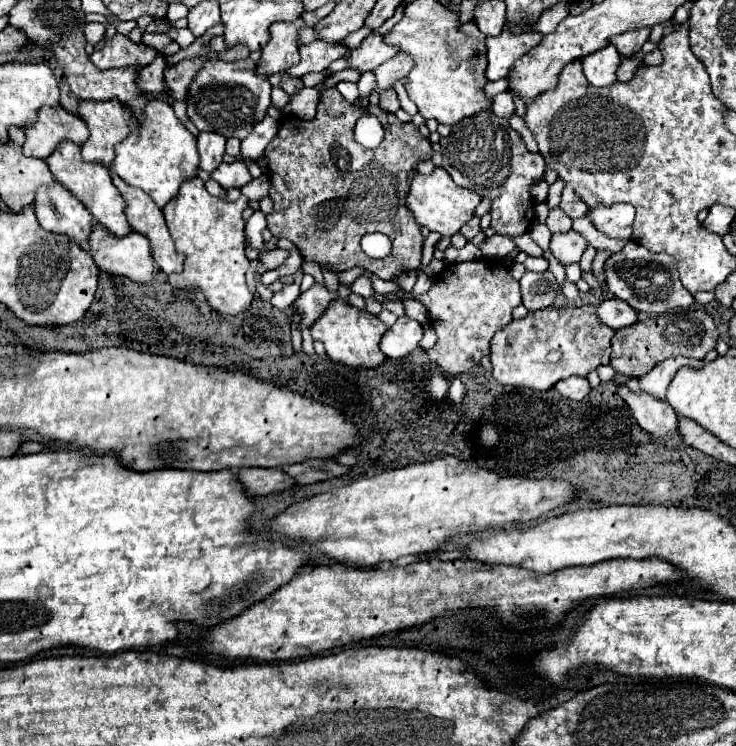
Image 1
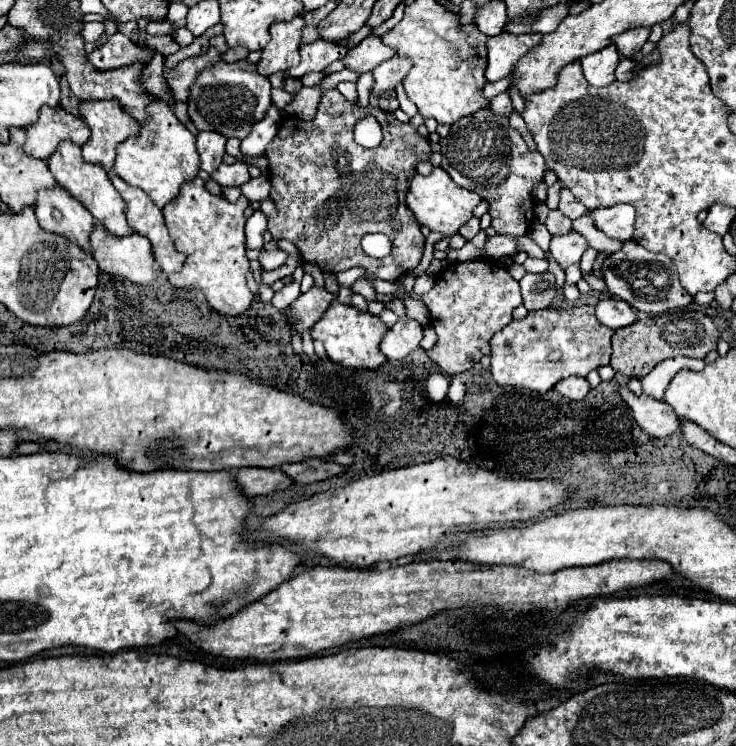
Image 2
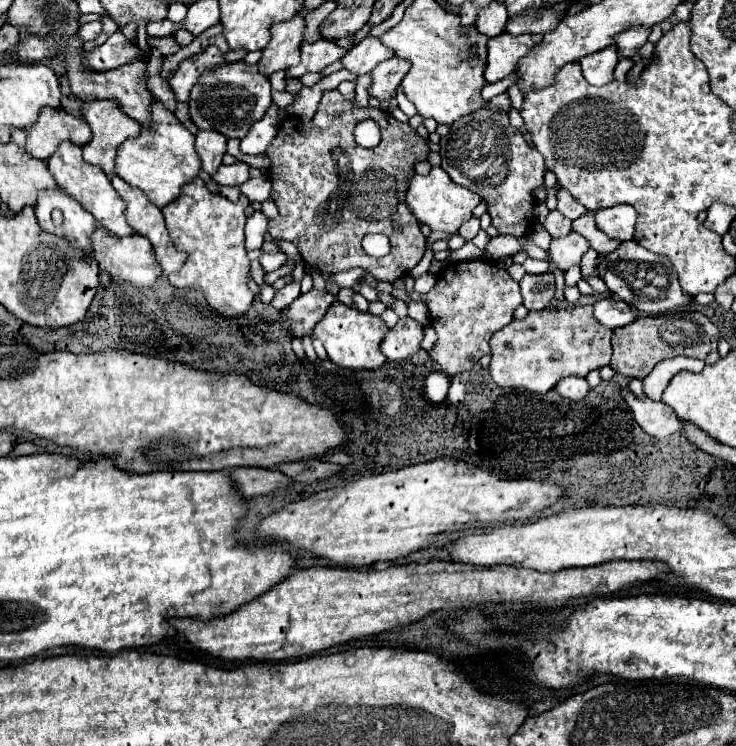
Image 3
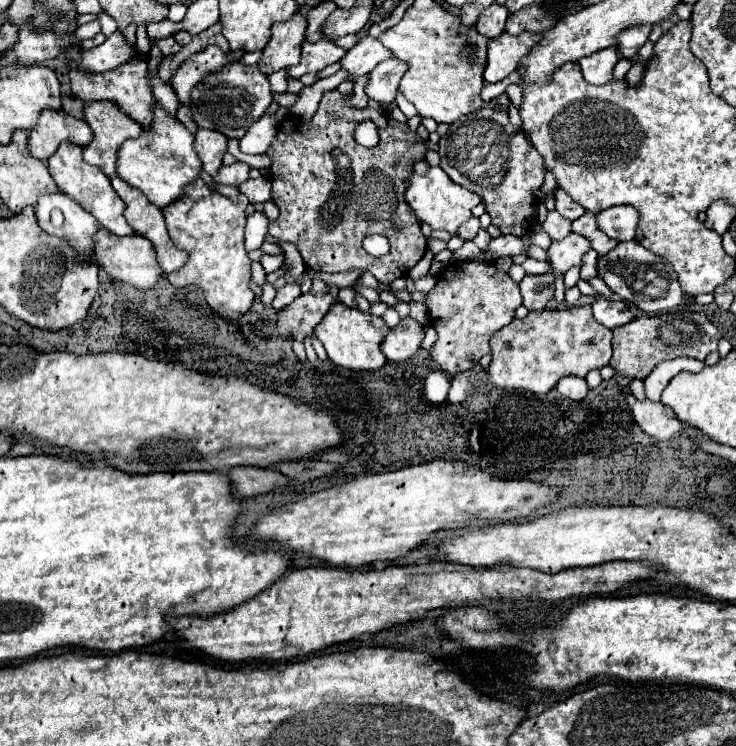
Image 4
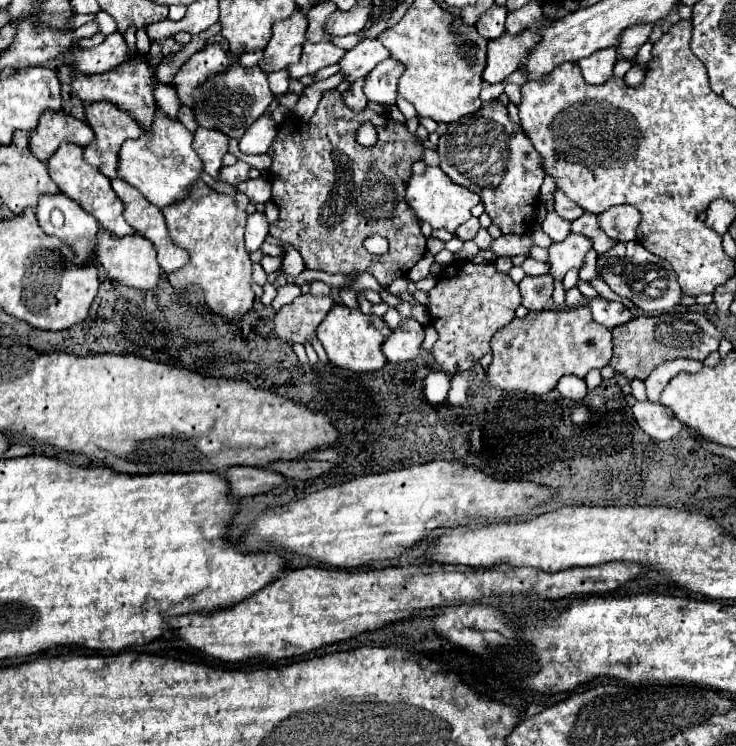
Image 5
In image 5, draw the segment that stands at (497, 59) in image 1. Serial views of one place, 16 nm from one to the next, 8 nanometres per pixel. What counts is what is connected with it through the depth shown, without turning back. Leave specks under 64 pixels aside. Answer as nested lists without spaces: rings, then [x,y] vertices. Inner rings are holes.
[[[504,32],[504,36],[488,42],[488,62],[484,70],[484,80],[490,84],[502,82],[508,74],[520,68],[522,58],[526,58],[538,42],[540,34],[536,32],[522,32],[520,36]]]

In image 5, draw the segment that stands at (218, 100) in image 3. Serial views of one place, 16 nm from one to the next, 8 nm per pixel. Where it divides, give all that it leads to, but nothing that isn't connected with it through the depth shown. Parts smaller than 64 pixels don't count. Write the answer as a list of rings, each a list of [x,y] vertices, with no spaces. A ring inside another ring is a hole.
[[[234,62],[224,72],[210,76],[200,88],[194,90],[192,98],[194,98],[192,112],[198,126],[214,128],[214,130],[224,132],[228,138],[240,140],[240,124],[248,128],[268,110],[270,86],[268,86],[266,74],[258,66],[252,66],[246,70],[246,66],[240,66],[238,62]]]

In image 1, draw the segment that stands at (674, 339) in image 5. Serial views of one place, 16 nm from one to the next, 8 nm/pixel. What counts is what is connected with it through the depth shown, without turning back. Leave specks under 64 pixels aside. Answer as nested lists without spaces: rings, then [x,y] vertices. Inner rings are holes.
[[[684,310],[678,314],[666,314],[658,318],[646,318],[632,328],[616,330],[612,338],[610,364],[616,372],[628,378],[640,378],[654,368],[654,364],[672,356],[690,356],[702,360],[706,352],[716,348],[718,328],[714,318],[706,310]]]

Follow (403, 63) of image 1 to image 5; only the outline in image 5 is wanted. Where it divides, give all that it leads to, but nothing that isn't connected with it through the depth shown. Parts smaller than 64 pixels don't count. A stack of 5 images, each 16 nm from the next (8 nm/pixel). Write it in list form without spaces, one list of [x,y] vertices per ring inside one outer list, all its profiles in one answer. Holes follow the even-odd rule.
[[[388,58],[388,60],[380,62],[366,76],[364,94],[368,96],[368,100],[392,106],[396,102],[396,84],[398,84],[404,68],[406,66],[402,62],[398,62],[398,60],[394,60],[394,58]]]

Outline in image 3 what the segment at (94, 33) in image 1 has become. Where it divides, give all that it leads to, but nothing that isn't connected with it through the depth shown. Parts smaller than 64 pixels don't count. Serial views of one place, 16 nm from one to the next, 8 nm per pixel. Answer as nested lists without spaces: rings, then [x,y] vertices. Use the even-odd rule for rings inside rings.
[[[92,21],[82,25],[80,38],[84,40],[94,40],[98,34],[102,34],[102,24],[99,21]]]

